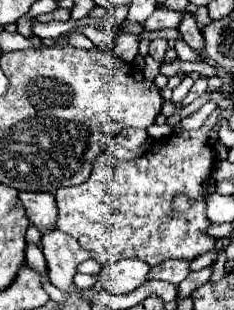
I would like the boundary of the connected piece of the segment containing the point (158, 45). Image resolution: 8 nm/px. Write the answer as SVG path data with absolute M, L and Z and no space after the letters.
M154 39L150 43L150 55L156 59L156 61L164 61L164 55L168 51L168 41L166 39Z

